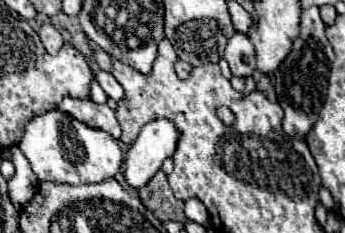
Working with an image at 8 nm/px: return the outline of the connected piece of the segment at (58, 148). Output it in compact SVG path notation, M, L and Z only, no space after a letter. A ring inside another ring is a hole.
M58 109L34 115L34 119L30 119L26 125L18 147L30 161L38 181L58 181L68 185L94 183L114 177L122 165L122 149L108 133L94 129Z

